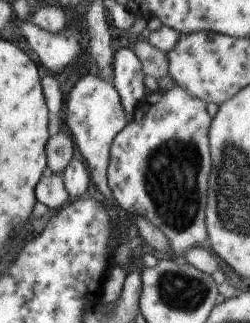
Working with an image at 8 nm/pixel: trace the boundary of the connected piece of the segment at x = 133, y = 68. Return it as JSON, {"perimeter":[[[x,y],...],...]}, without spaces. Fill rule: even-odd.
{"perimeter":[[[132,46],[121,47],[115,52],[114,74],[112,80],[114,85],[118,87],[118,93],[122,95],[122,103],[129,118],[135,114],[138,104],[147,97],[146,87],[145,84],[143,84],[145,75],[141,59],[137,56],[137,53]]]}

